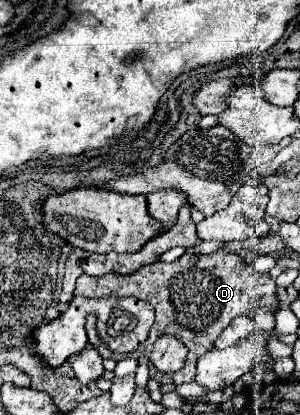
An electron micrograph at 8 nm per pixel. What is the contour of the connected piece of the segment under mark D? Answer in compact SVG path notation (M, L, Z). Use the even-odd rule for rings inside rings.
M222 250L212 254L184 254L178 262L172 262L172 264L156 262L150 266L142 266L132 276L124 276L124 278L116 274L106 274L100 278L82 274L76 282L74 296L134 296L134 298L148 300L156 310L156 322L150 330L148 339L137 351L130 354L116 354L108 350L103 342L98 340L98 334L94 328L94 322L96 322L94 314L90 314L86 322L86 334L88 334L88 344L95 348L103 359L111 358L116 362L126 357L138 359L147 355L146 358L149 358L158 336L164 336L164 334L176 336L188 348L184 367L178 372L167 374L158 372L153 365L149 365L149 375L154 376L162 384L172 384L172 382L180 384L180 382L188 382L190 378L194 380L196 360L202 354L212 350L214 340L236 316L240 314L250 316L254 314L256 308L272 306L278 302L276 284L270 278L270 274L262 274L254 266L248 266L246 262L242 262L240 256L226 254ZM170 286L174 286L174 304L172 304Z

